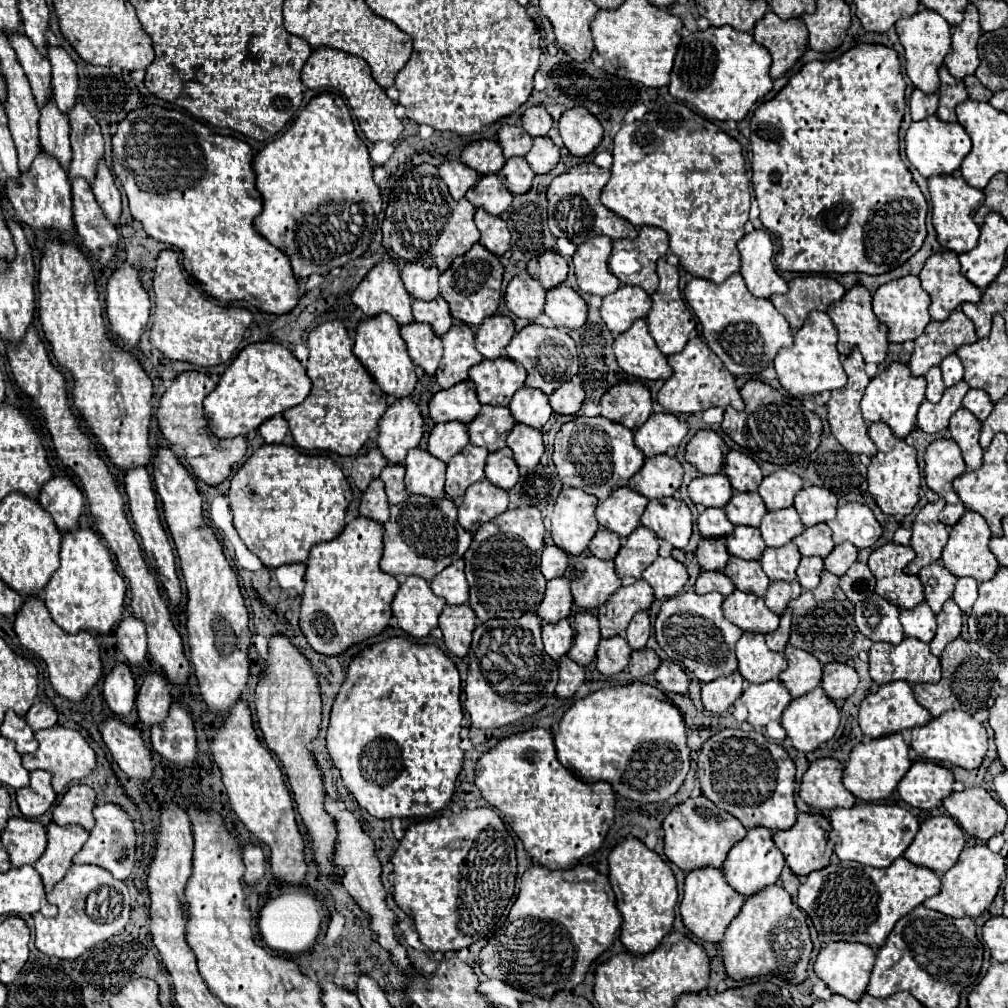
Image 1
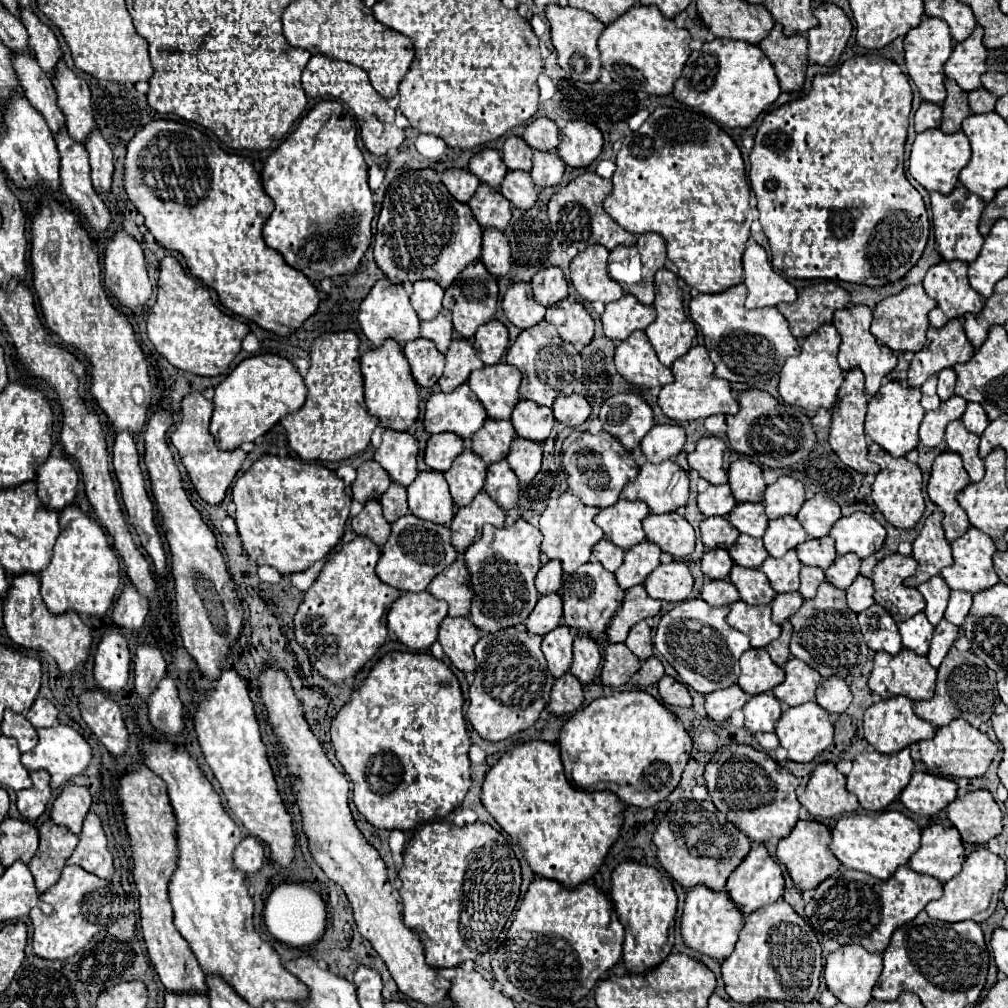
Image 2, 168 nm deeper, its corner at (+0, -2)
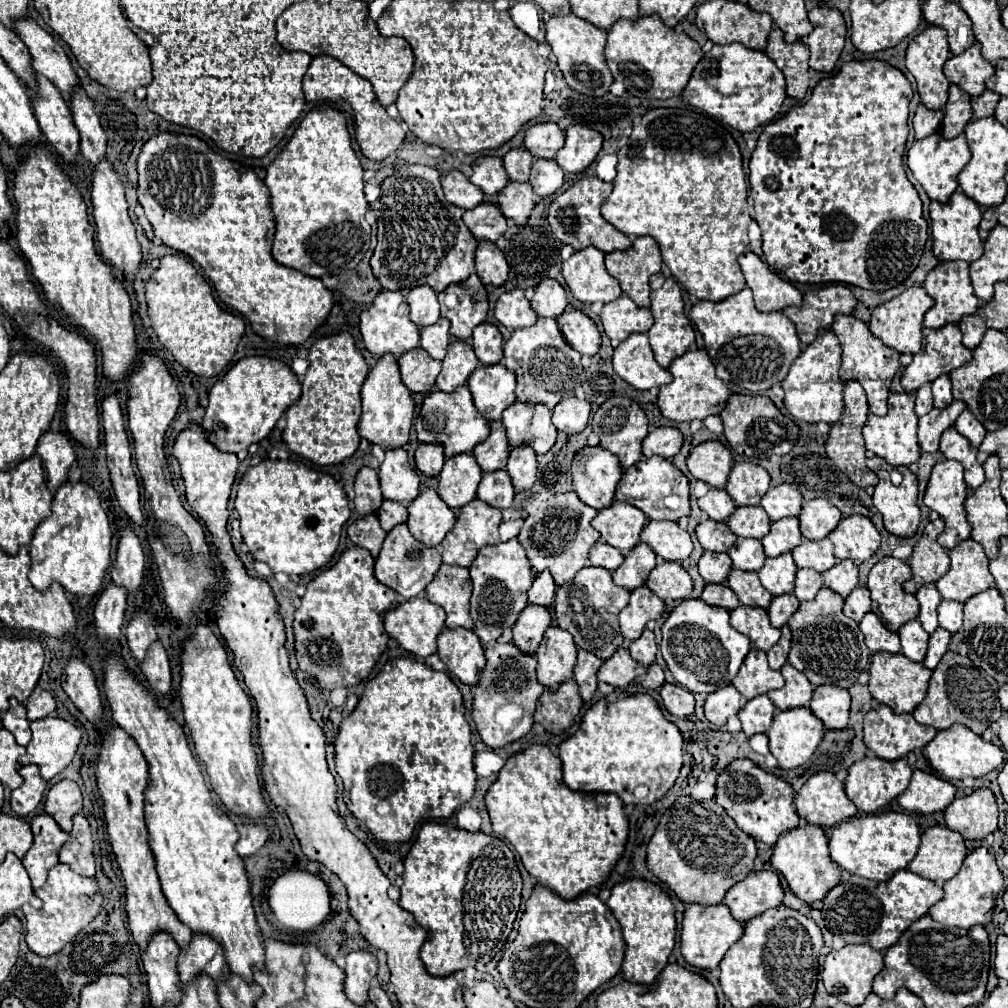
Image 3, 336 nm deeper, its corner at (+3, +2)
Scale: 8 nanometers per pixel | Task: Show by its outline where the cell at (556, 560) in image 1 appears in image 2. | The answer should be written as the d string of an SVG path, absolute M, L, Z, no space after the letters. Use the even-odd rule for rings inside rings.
M551 560L545 566L541 566L541 572L535 578L535 588L541 596L551 594L551 592L559 592L563 582L563 570L559 566L559 562Z

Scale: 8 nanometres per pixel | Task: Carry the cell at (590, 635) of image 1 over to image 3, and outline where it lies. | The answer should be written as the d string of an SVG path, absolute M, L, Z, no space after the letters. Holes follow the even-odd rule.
M578 650L578 660L574 666L574 680L580 686L580 696L584 702L590 702L590 698L596 692L596 672L600 668L602 660L588 652L588 650Z

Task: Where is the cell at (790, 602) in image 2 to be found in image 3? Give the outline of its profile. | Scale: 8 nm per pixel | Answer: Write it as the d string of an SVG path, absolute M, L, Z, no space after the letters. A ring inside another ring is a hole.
M782 594L776 596L768 608L768 616L770 616L770 624L774 628L780 628L788 622L788 618L798 610L800 600L794 594Z

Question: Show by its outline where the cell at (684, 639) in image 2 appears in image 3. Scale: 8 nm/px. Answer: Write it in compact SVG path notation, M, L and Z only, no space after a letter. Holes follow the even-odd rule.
M684 600L662 624L660 652L680 686L696 694L710 694L734 680L744 656L750 652L750 640L728 624L728 610L708 606L702 600Z

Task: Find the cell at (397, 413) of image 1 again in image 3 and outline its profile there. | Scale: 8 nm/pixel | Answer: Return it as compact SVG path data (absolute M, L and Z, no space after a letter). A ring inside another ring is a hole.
M404 448L384 450L384 462L380 464L378 478L382 486L382 494L388 500L410 504L412 498L420 492L420 478L416 470L410 466L408 454Z

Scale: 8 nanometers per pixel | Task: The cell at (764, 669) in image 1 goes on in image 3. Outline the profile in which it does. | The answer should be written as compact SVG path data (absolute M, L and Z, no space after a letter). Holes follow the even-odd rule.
M750 650L744 658L736 678L732 680L732 686L746 696L748 700L766 694L768 690L782 688L784 678L778 670L772 670L766 662L766 654L762 650Z

